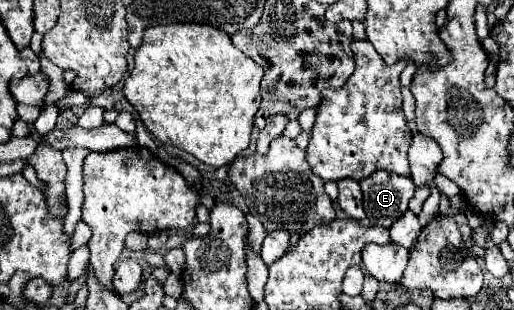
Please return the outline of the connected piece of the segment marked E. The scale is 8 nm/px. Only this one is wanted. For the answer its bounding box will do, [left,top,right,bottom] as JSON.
[359,171,415,227]

